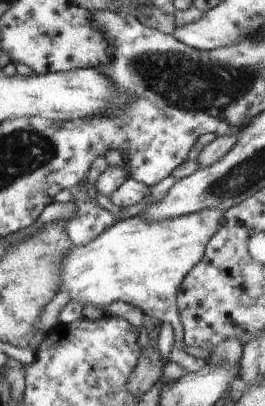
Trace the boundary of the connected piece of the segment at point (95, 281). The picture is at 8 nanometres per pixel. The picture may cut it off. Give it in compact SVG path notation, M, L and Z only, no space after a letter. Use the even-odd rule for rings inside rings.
M205 210L162 222L147 223L141 216L117 221L86 246L73 245L60 263L59 292L65 292L70 300L82 301L83 305L110 306L121 301L143 311L147 322L170 323L174 330L175 345L183 347L185 333L179 317L176 297L183 280L201 261L213 234L217 233L223 211Z

